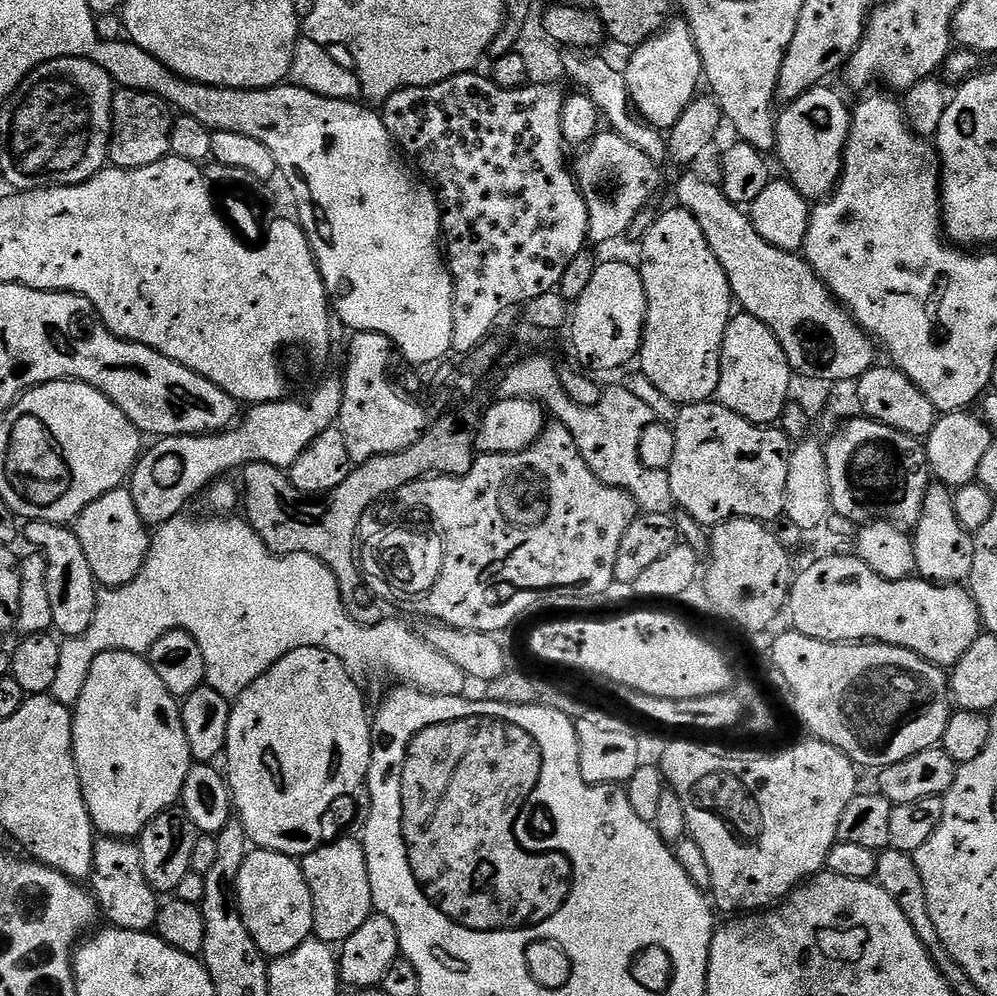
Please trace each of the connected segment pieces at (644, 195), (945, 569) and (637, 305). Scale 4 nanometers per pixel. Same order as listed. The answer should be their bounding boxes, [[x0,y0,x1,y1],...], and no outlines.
[[574,130,660,245],[912,482,974,585],[570,260,646,372]]

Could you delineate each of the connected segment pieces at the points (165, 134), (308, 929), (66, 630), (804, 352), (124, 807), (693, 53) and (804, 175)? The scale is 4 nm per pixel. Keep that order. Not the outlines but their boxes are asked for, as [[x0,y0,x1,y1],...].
[[108,88,173,168],[236,851,314,958],[22,520,98,638],[675,176,877,382],[72,652,193,838],[622,18,704,130],[775,86,852,198]]

